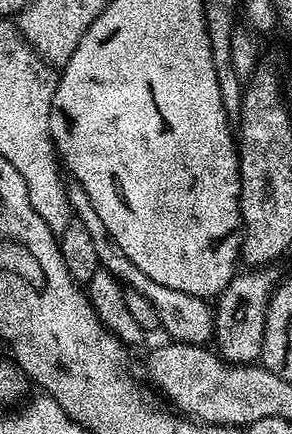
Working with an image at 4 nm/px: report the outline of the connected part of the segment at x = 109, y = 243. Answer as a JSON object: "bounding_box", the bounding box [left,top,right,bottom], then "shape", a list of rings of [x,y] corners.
{"bounding_box":[66,182,213,345],"shape":[[[77,182],[66,184],[66,197],[70,203],[70,210],[75,221],[81,221],[93,241],[96,258],[99,267],[108,271],[123,287],[138,294],[143,294],[152,302],[158,313],[158,322],[162,330],[166,330],[169,339],[186,344],[205,345],[213,337],[213,311],[204,306],[205,301],[199,297],[185,294],[184,291],[173,290],[172,287],[161,286],[158,282],[144,274],[131,259],[127,258],[124,250],[117,245],[112,234],[108,234],[108,228],[96,216],[96,206],[92,206],[92,198],[84,190],[84,186]]]}

